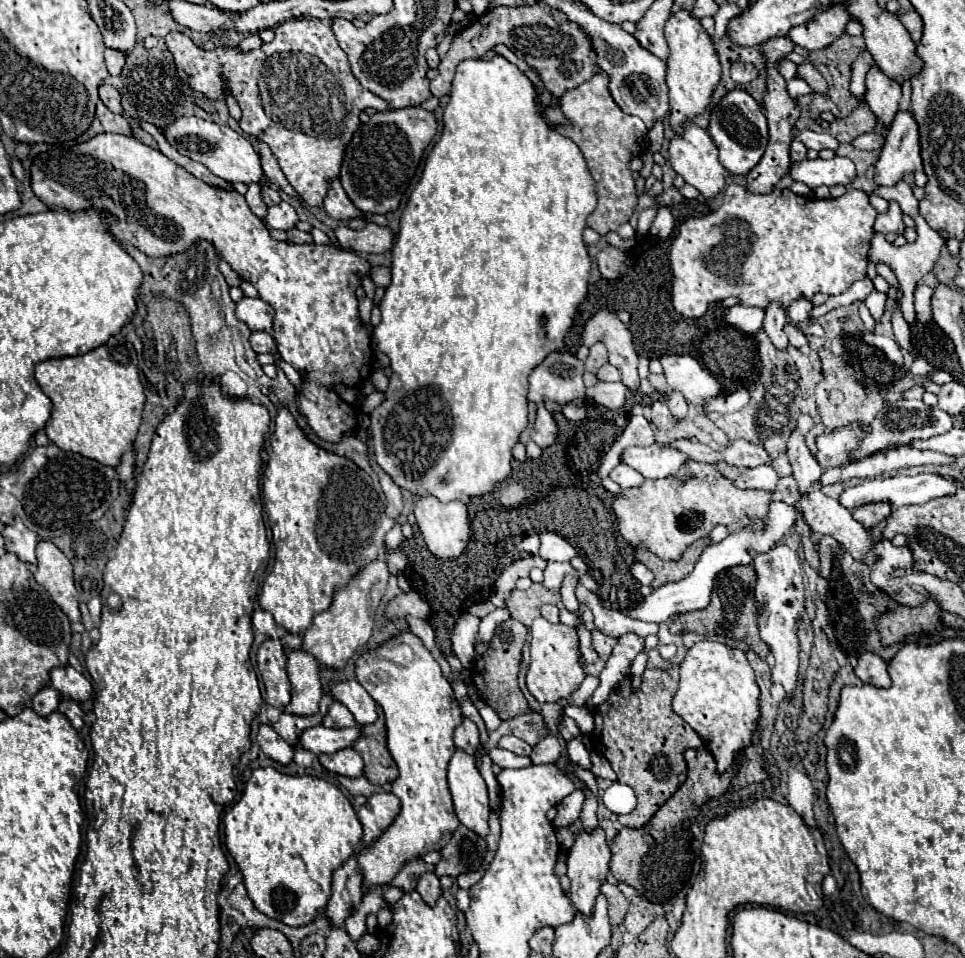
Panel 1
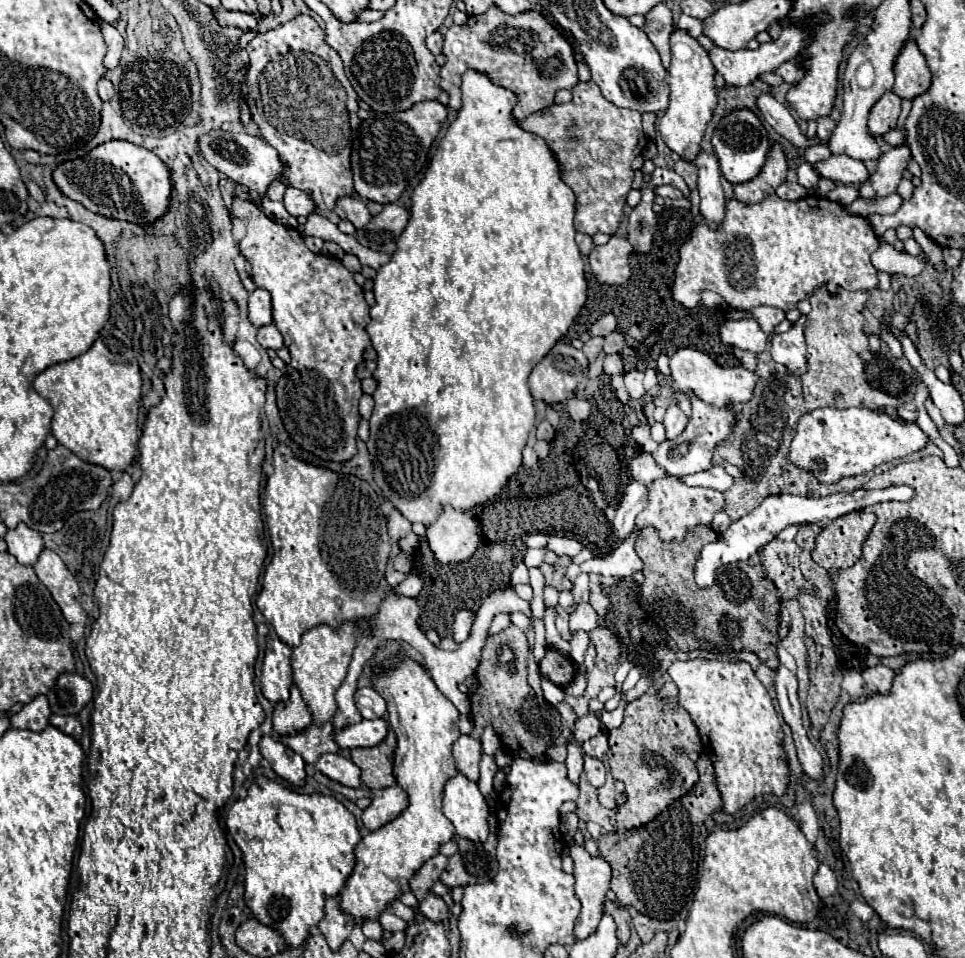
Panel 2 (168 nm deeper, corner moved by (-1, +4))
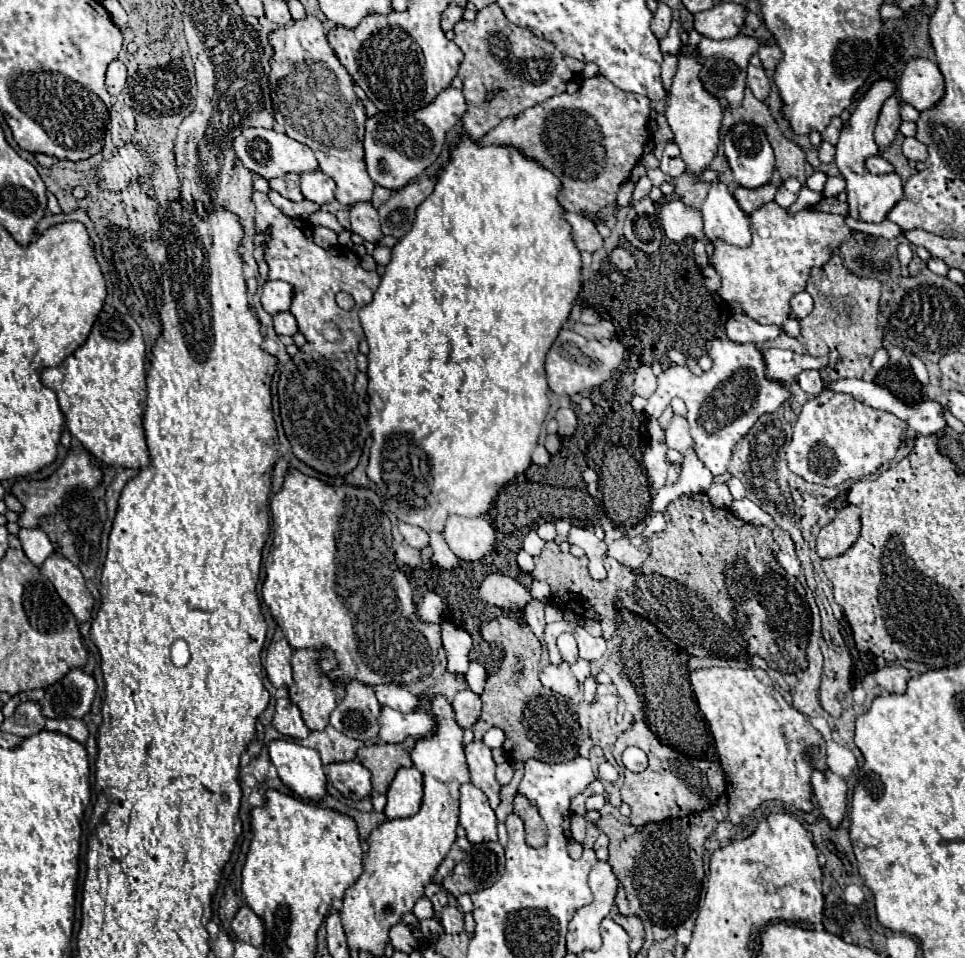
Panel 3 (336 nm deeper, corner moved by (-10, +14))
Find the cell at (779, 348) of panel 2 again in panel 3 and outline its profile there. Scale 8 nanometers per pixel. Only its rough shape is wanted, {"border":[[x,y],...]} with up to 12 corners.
{"border":[[805,370],[797,376],[805,392],[823,392],[819,370]]}

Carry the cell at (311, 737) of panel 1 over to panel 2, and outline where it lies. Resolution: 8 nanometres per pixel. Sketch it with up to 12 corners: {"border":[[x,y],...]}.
{"border":[[384,718],[334,732],[342,750],[378,746],[388,734]]}

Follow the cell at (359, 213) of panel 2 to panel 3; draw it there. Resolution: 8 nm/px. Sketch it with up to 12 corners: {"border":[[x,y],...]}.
{"border":[[371,202],[351,206],[351,230],[369,242],[383,238]]}

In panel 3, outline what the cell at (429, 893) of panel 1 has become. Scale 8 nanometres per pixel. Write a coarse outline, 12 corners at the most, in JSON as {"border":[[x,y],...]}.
{"border":[[453,906],[441,912],[441,926],[449,934],[463,930],[463,914]]}

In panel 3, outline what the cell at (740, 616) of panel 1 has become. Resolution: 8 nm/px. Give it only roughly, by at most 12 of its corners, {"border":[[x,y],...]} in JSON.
{"border":[[679,496],[639,570],[547,542],[533,578],[693,656],[807,668],[805,588],[767,526]]}

